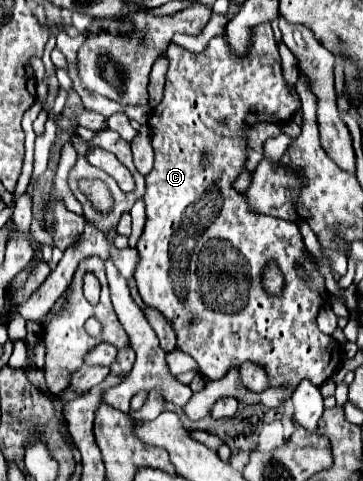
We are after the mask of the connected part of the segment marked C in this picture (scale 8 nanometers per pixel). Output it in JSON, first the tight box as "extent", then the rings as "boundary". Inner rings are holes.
{"extent":[135,24,343,388],"boundary":[[[271,24],[253,28],[249,48],[241,56],[229,50],[225,34],[213,38],[201,54],[191,54],[173,42],[165,54],[169,56],[165,94],[161,104],[149,114],[155,166],[145,176],[147,190],[143,202],[147,206],[147,224],[137,242],[141,260],[135,272],[139,294],[173,322],[177,348],[187,352],[197,362],[199,372],[209,380],[219,380],[231,366],[251,360],[263,364],[271,386],[291,384],[295,388],[303,378],[321,386],[343,360],[339,342],[323,334],[317,326],[317,314],[327,302],[325,278],[311,264],[307,264],[311,272],[309,280],[297,276],[295,264],[305,256],[305,244],[297,224],[251,210],[247,196],[233,188],[233,182],[245,170],[247,130],[261,122],[287,122],[301,108],[299,94],[283,78],[279,46]],[[271,260],[279,264],[287,282],[279,298],[267,296],[261,288],[261,270]]]}

